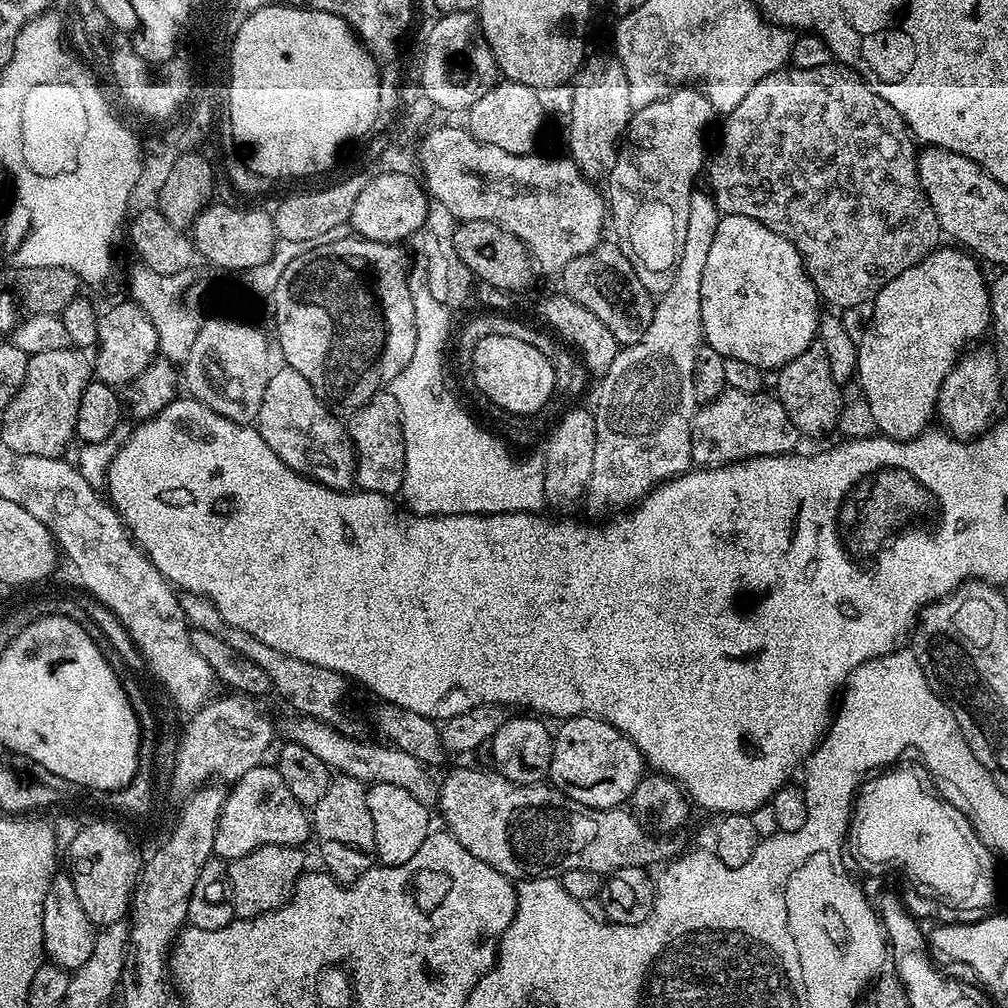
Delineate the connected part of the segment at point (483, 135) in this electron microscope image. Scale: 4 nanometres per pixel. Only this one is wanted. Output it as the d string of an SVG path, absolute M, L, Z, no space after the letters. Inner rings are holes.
M501 79L486 94L482 94L482 98L478 98L478 102L474 102L472 108L467 109L466 127L469 134L478 142L489 144L490 146L498 146L502 150L506 150L510 154L518 154L519 156L527 156L535 153L536 139L540 136L540 127L544 124L544 104L540 101L541 93L530 86L522 86L513 80Z

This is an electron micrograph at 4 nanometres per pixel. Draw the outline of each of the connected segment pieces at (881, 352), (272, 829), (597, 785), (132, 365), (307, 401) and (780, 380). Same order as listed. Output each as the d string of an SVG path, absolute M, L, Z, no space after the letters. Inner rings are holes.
M956 246L944 247L929 252L923 260L910 266L910 270L902 270L898 278L882 286L876 299L871 301L872 321L867 321L856 350L856 376L864 391L862 399L869 404L877 429L894 440L912 440L929 427L928 419L933 419L937 411L936 399L943 379L972 344L971 340L987 333L992 323L990 288L986 280L984 284L977 257ZM936 284L948 284L948 292L936 296Z
M267 763L258 765L254 770L246 770L242 778L238 778L227 789L222 806L222 814L218 822L218 830L214 834L214 853L219 859L227 862L248 856L257 852L262 846L271 844L291 844L293 846L303 845L303 840L310 836L310 816L303 804L290 794L282 774L274 766Z
M569 716L561 724L564 725L555 729L552 738L552 761L548 771L551 787L587 808L618 808L631 801L632 791L646 774L646 760L638 745L621 729L606 723L599 716Z
M131 300L112 307L100 318L100 338L92 360L95 379L115 388L129 385L159 353L156 330L143 310Z
M280 366L266 382L266 394L262 394L262 406L254 427L266 446L270 446L290 470L328 488L348 490L354 484L354 452L346 446L345 429L328 413L327 407L329 405L317 396L312 384L302 378L298 370Z
M814 342L798 358L794 358L775 373L776 389L774 395L785 407L790 421L800 434L805 437L820 436L823 432L837 431L840 418L842 399L840 400L841 385L834 382L830 374L830 358L826 358L824 345Z

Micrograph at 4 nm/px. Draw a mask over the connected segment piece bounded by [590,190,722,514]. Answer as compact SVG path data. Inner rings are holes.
M695 191L690 200L689 222L686 224L686 239L682 242L682 250L680 251L680 260L676 264L676 272L672 275L670 286L659 297L658 303L652 309L652 321L646 330L646 334L642 334L642 338L637 344L630 344L621 347L617 351L614 362L610 366L610 370L606 375L599 377L598 384L600 389L596 392L596 408L594 407L594 415L596 419L597 441L594 444L594 460L593 472L590 480L593 483L591 491L592 508L599 508L605 514L611 513L611 508L616 510L627 509L631 505L635 505L642 500L655 487L663 485L665 481L673 480L676 476L682 476L685 472L693 467L693 460L689 452L689 444L691 442L692 418L697 412L698 401L696 399L696 391L694 390L694 366L696 365L696 353L702 347L704 338L704 327L700 325L702 322L702 306L700 305L700 295L702 294L702 274L706 270L706 257L710 255L710 245L714 240L714 234L717 233L718 222L721 213L717 210L716 204L713 202L709 193Z

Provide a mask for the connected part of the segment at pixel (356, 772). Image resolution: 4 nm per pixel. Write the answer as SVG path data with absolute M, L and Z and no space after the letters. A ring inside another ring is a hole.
M296 718L296 721L288 728L287 739L294 744L306 746L306 750L310 750L313 754L318 754L318 758L322 758L322 762L326 762L328 767L337 773L345 776L353 776L364 781L365 785L373 784L389 784L390 786L402 786L402 790L406 790L409 794L414 794L414 798L418 798L418 802L429 806L435 805L438 800L438 784L427 767L416 761L413 756L406 754L402 750L389 746L384 742L375 742L376 744L367 744L364 738L352 739L343 736L337 732L331 725L324 723L319 719Z

